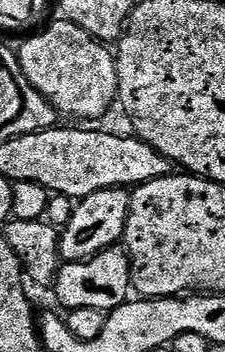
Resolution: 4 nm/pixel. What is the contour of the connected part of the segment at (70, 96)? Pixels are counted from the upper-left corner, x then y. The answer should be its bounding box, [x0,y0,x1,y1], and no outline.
[19,19,118,123]

